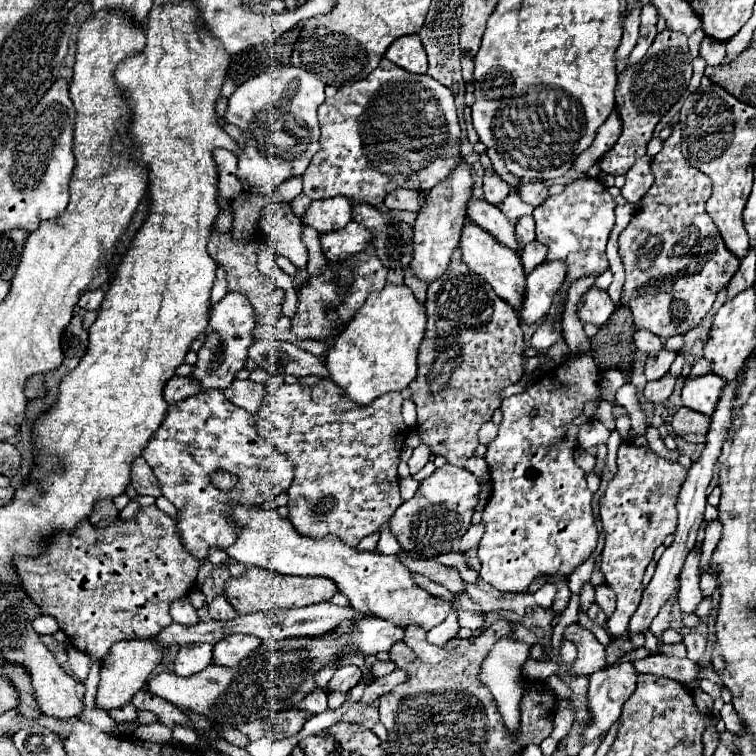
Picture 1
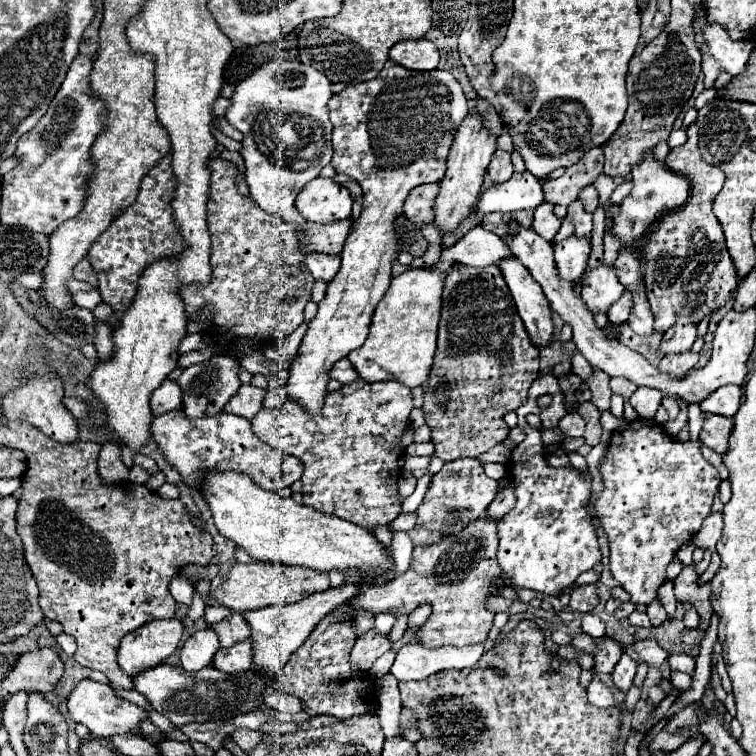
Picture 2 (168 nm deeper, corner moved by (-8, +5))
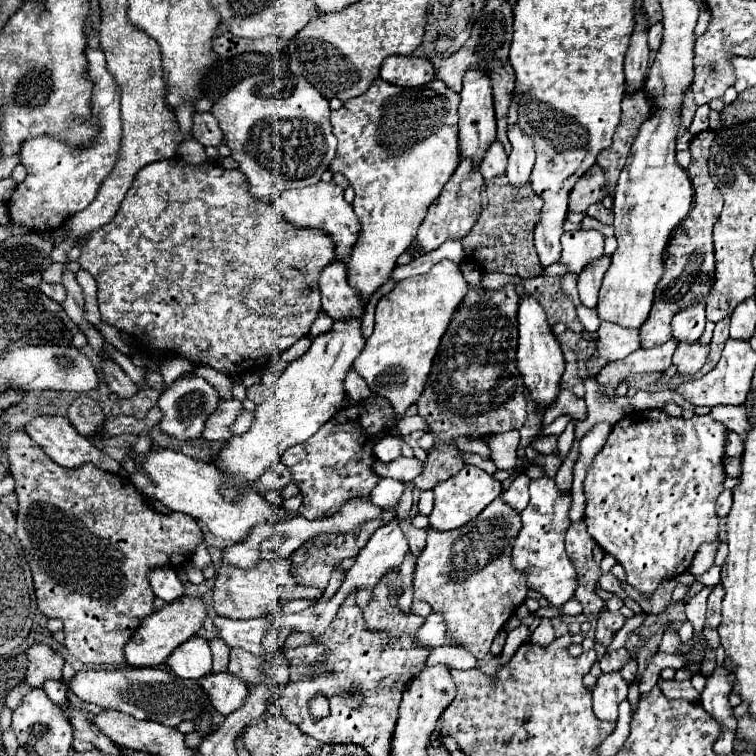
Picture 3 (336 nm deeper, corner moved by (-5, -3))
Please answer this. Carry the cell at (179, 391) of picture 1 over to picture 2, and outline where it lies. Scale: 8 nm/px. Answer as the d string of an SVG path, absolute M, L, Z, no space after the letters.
M164 381L152 395L150 399L150 409L152 409L152 415L154 417L160 417L168 411L174 411L174 409L180 409L182 407L182 391L178 389L178 383L176 381Z

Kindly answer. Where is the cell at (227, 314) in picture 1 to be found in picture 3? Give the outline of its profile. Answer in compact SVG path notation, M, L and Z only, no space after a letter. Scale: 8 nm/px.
M183 375L179 379L175 379L159 397L159 407L163 411L163 419L159 423L161 431L171 435L171 437L177 437L181 441L187 441L187 439L199 439L203 429L205 429L205 421L207 417L217 409L219 405L219 393L217 389L213 389L211 383L207 383L203 377L197 377L197 375Z

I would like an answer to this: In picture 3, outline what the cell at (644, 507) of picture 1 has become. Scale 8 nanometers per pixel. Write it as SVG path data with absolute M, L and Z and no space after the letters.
M661 409L635 411L621 419L605 447L595 455L587 477L583 481L587 509L585 523L595 543L617 559L625 569L627 583L635 587L643 597L651 597L661 581L675 579L689 569L691 559L699 545L713 543L717 539L717 513L715 501L723 491L723 445L725 425L719 425L709 415L693 417L689 421L669 417Z

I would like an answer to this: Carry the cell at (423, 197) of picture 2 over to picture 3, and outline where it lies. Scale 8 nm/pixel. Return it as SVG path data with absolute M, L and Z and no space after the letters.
M469 159L461 161L457 165L455 173L451 175L451 179L441 189L441 195L431 203L425 219L419 225L415 243L421 245L423 251L431 251L431 249L437 249L447 239L463 239L471 231L471 227L475 225L475 221L481 213L481 195L479 195L481 187L483 187L481 173L473 171Z

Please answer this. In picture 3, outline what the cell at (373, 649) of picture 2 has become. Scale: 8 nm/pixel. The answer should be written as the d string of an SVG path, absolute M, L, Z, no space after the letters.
M399 569L393 573L387 573L383 581L375 587L371 595L371 603L363 611L365 625L371 631L385 633L389 639L399 637L405 633L415 633L419 625L423 625L423 619L417 615L403 615L399 607L393 607L393 599L401 593L401 577Z

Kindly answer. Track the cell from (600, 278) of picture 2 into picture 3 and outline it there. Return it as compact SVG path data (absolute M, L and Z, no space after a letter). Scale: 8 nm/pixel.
M603 255L597 261L589 263L583 269L583 273L577 277L581 303L589 309L595 309L595 305L597 305L597 295L599 295L599 289L601 289L601 283L603 283L603 275L609 269L609 263L611 263L611 257Z

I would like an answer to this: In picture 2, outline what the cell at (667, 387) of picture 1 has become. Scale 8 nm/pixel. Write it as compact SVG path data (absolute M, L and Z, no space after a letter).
M686 351L686 353L676 353L676 355L666 355L662 361L660 361L660 369L670 373L672 377L682 377L686 375L688 371L692 371L698 363L698 353L692 353L692 351Z

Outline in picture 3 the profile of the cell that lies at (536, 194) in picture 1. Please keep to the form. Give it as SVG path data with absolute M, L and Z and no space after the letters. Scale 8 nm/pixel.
M593 165L587 171L587 177L579 177L575 187L571 189L571 193L569 193L569 211L571 213L585 213L589 205L601 201L607 195L603 185L605 185L603 171L597 165Z

